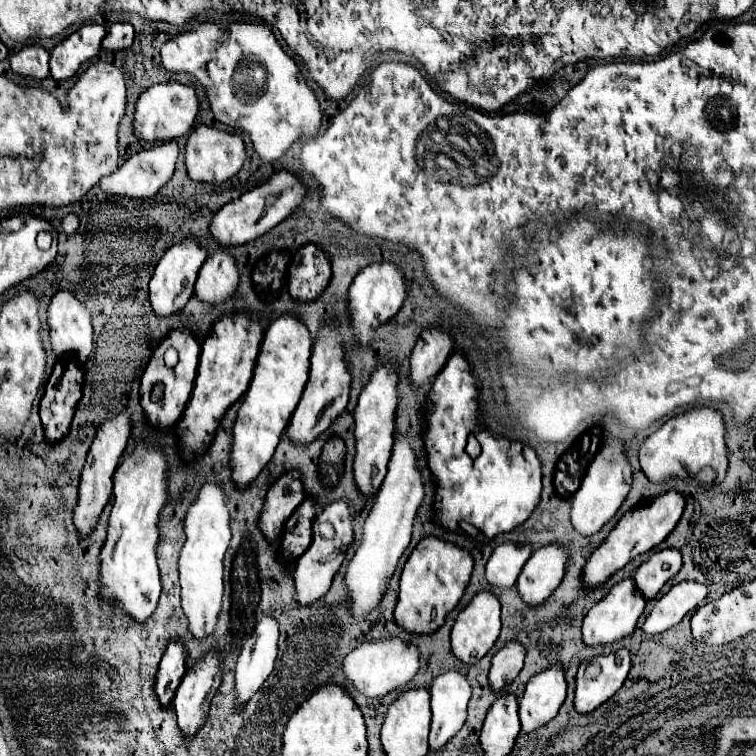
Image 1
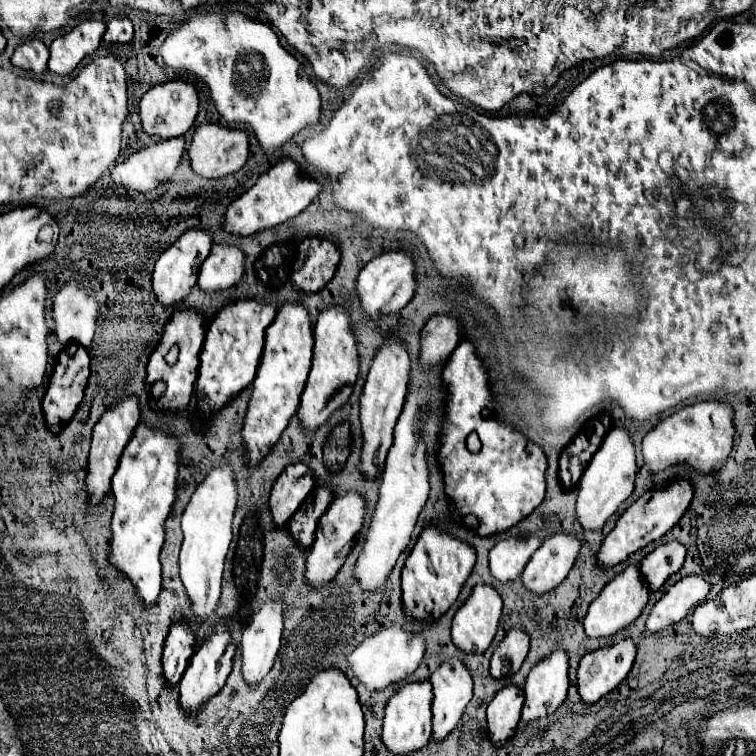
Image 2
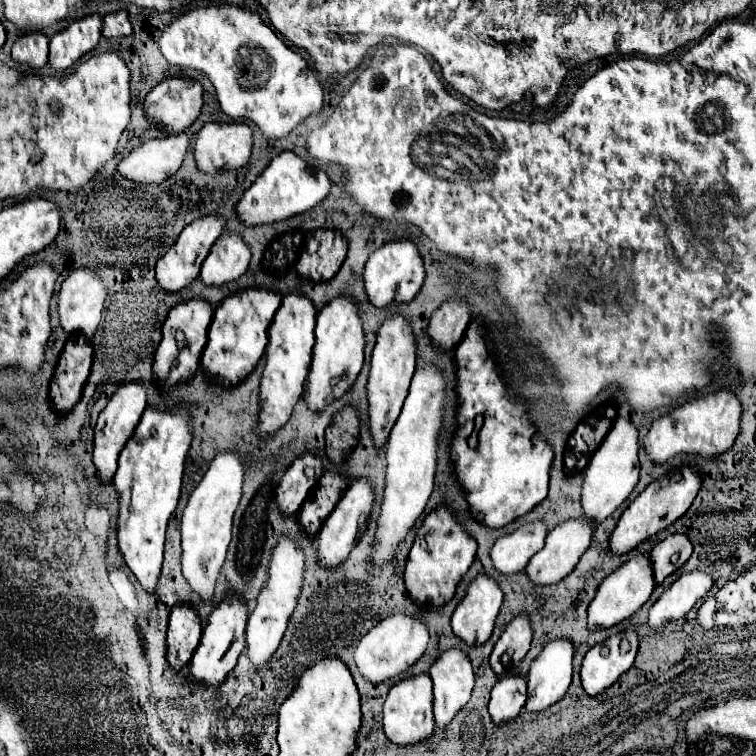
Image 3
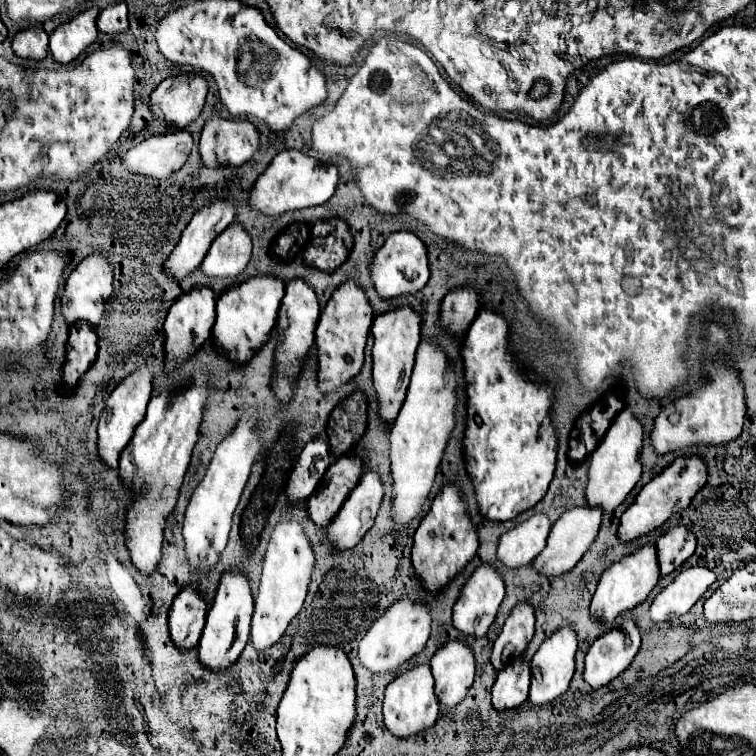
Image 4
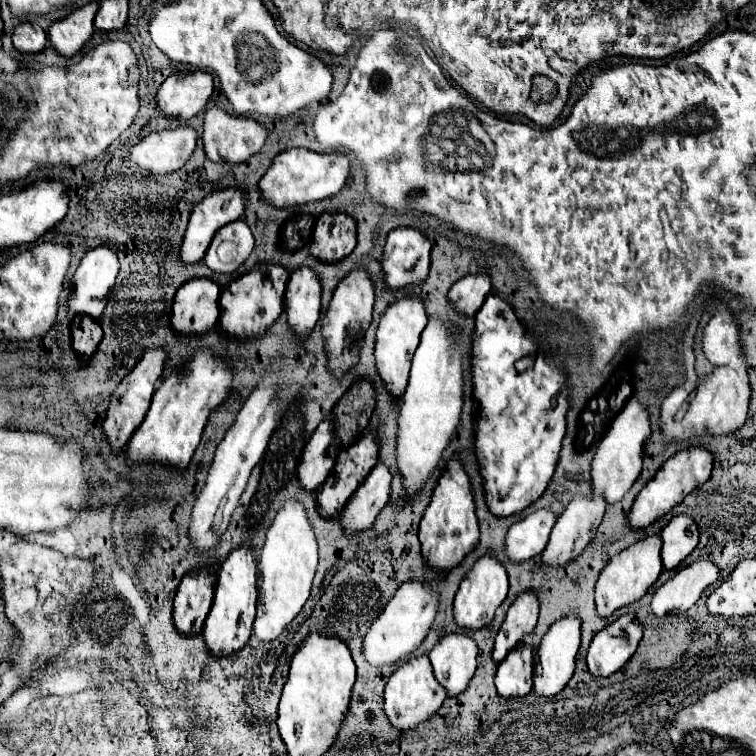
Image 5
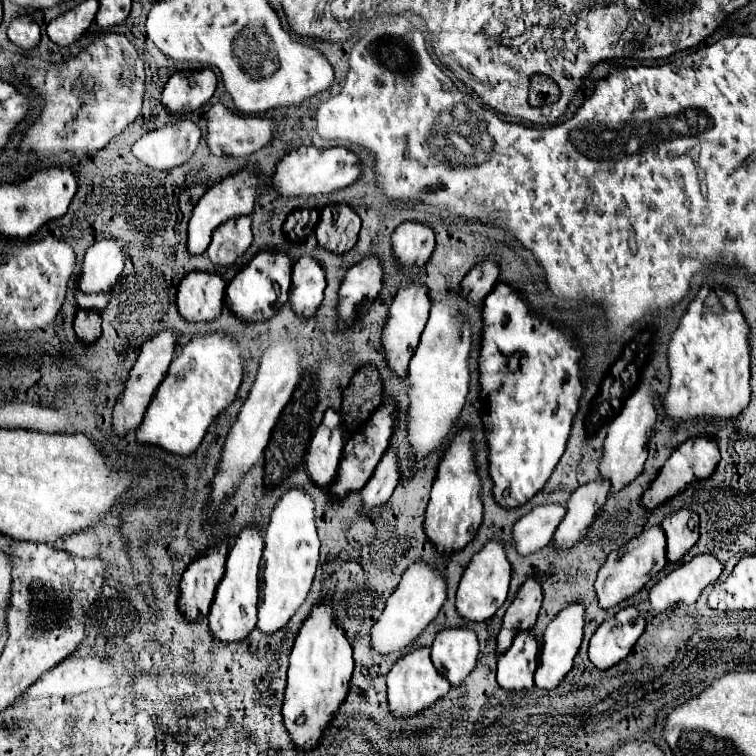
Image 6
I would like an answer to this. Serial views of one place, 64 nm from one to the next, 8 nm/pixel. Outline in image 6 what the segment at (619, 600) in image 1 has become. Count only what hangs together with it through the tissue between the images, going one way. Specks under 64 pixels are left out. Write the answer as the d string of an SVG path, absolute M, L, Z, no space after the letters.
M660 526L646 528L640 536L632 538L626 546L614 550L604 566L598 572L596 580L596 594L602 608L612 608L628 596L634 596L648 580L652 570L662 570L666 566L666 534Z

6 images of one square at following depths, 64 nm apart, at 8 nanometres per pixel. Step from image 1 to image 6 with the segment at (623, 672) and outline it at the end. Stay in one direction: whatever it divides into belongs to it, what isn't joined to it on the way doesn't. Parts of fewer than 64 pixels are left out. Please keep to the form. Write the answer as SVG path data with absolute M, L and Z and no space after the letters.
M638 606L622 608L612 620L602 622L590 640L588 656L592 664L600 670L618 664L628 656L628 652L644 632L644 626L646 620Z

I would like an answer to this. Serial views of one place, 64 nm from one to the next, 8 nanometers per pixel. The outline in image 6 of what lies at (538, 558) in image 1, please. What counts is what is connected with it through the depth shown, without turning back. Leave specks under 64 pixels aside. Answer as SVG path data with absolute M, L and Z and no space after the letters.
M594 480L594 482L582 484L570 496L568 512L554 534L554 542L558 548L568 548L576 540L580 540L580 536L584 536L588 524L592 524L592 520L600 514L600 508L608 496L608 490L610 490L610 482Z

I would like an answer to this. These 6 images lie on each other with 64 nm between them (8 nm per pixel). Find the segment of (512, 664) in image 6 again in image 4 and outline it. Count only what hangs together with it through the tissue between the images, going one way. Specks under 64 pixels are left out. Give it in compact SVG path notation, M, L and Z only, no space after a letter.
M522 656L514 658L506 668L496 676L492 688L492 704L498 710L508 710L520 706L528 698L530 690L530 662Z

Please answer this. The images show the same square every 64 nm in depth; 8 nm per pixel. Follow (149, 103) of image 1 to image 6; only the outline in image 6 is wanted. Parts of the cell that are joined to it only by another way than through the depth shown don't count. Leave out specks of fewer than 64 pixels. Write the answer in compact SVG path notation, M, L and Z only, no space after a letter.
M210 68L174 72L164 86L162 104L172 114L188 114L212 98L216 82L216 74Z

